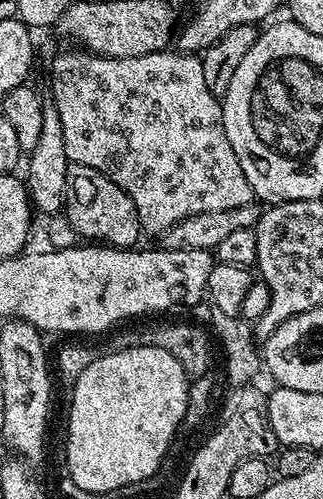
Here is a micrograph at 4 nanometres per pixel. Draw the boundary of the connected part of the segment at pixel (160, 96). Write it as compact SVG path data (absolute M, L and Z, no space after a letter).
M76 50L65 52L53 60L53 96L52 103L57 105L57 113L63 126L63 146L67 146L67 158L70 164L82 164L99 170L115 186L119 186L135 202L135 210L139 214L142 229L153 230L155 234L163 232L175 222L203 214L204 212L218 212L219 210L235 210L244 204L254 203L255 197L251 190L251 182L247 182L247 174L243 174L243 166L239 166L239 158L235 158L235 150L231 150L231 142L227 142L227 130L223 126L223 110L221 100L207 90L207 81L203 78L203 66L200 59L193 54L170 52L156 52L150 50L141 56L111 57L94 55L90 51Z

